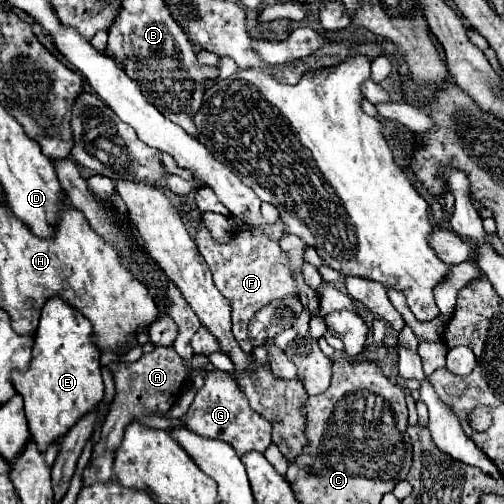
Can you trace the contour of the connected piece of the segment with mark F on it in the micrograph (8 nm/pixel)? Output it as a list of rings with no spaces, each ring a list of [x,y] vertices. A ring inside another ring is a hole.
[[[196,222],[196,244],[200,254],[204,256],[206,264],[212,268],[214,284],[230,300],[232,308],[232,324],[234,324],[234,336],[242,350],[248,354],[252,352],[252,344],[248,342],[248,322],[250,318],[264,308],[270,300],[286,298],[288,294],[296,294],[296,280],[292,278],[292,268],[286,258],[286,254],[280,250],[278,242],[268,240],[260,228],[246,226],[242,232],[238,232],[228,244],[216,244],[210,236],[210,232],[202,226],[202,222]]]

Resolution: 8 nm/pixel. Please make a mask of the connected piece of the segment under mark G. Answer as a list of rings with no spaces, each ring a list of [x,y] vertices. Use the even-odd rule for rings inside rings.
[[[212,370],[206,374],[204,386],[196,392],[192,406],[184,416],[184,424],[186,428],[200,436],[228,442],[240,456],[244,456],[250,450],[264,452],[272,442],[270,440],[272,424],[250,408],[244,392],[238,388],[234,378],[222,370]]]

